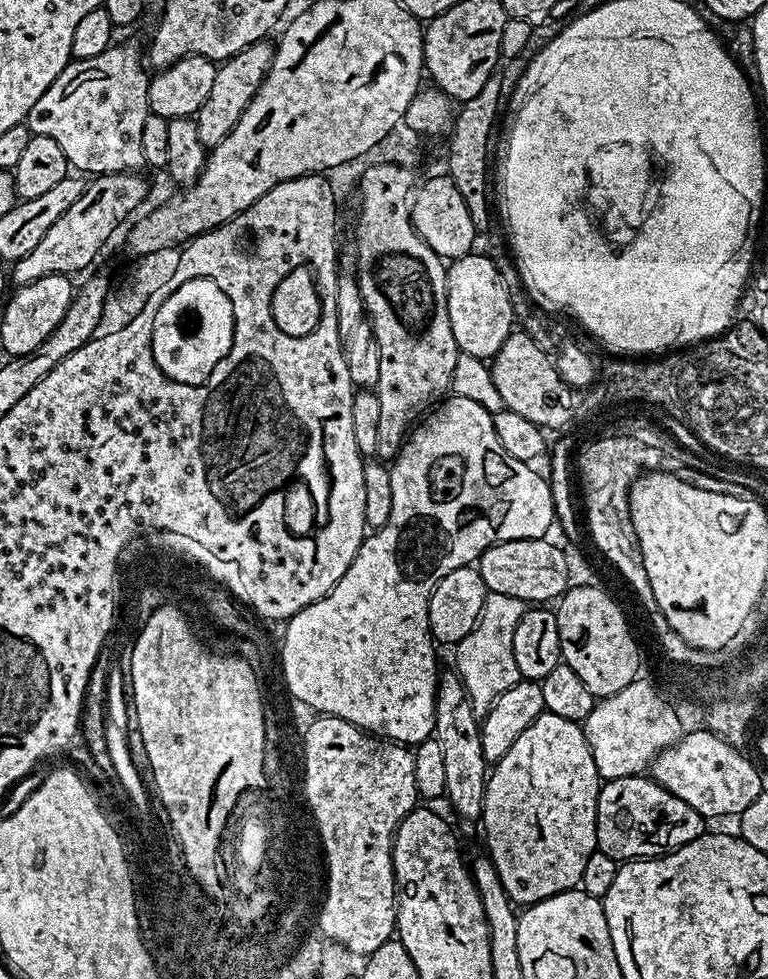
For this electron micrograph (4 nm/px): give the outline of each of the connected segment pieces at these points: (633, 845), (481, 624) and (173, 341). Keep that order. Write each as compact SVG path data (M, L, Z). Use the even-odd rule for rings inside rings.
M639 774L605 780L600 785L596 807L596 846L602 854L610 854L618 862L663 856L675 848L694 842L705 835L705 817L686 806L682 798L674 798L657 780Z
M489 592L474 630L454 646L456 652L454 668L466 686L471 708L478 720L487 714L495 698L503 691L510 690L522 678L514 659L513 640L514 630L517 629L525 611L525 601Z
M200 266L200 268L194 270L194 278L179 281L173 287L168 302L160 302L158 310L154 312L156 320L154 320L154 324L150 324L152 340L154 340L156 356L158 356L158 362L154 364L156 370L164 368L170 376L174 376L178 380L184 380L184 382L198 382L198 380L202 380L208 374L208 370L220 358L224 358L224 354L228 350L228 344L230 344L230 330L232 330L230 304L224 298L224 294L218 292L216 276L212 276L216 272L212 272L212 268L214 266L206 266L206 270L202 270L202 266Z

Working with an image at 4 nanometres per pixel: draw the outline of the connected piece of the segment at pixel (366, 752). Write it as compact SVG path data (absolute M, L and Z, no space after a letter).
M320 714L315 719L304 729L308 733L308 792L327 840L326 862L329 863L328 880L318 908L318 932L333 945L341 944L367 958L393 939L396 930L392 840L396 837L396 827L418 804L414 755L405 745L377 738L337 716Z

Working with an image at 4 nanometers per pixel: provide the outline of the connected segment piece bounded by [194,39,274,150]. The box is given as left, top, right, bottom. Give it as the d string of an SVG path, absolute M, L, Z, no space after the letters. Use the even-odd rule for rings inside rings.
M262 39L256 44L246 46L241 52L234 54L217 67L210 94L206 97L206 102L202 102L194 117L198 126L198 138L202 138L205 149L216 148L218 142L222 142L222 138L226 138L226 134L234 130L238 118L242 118L246 106L260 89L260 83L272 65L274 48L271 43L268 43L267 39Z

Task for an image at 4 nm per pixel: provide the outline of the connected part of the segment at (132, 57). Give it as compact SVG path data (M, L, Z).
M113 44L101 54L96 54L92 58L72 60L69 61L67 67L64 68L62 74L58 76L50 84L46 90L46 94L42 94L42 98L38 98L38 102L34 102L34 106L30 110L30 114L27 118L28 129L32 131L33 136L41 136L42 138L52 138L54 142L61 147L62 152L66 155L69 165L79 173L85 174L84 172L90 173L90 176L104 175L106 173L116 172L133 172L141 171L145 167L145 158L143 157L142 151L142 133L143 123L146 122L149 110L149 73L144 73L144 62L142 54L140 54L136 47L130 44Z

